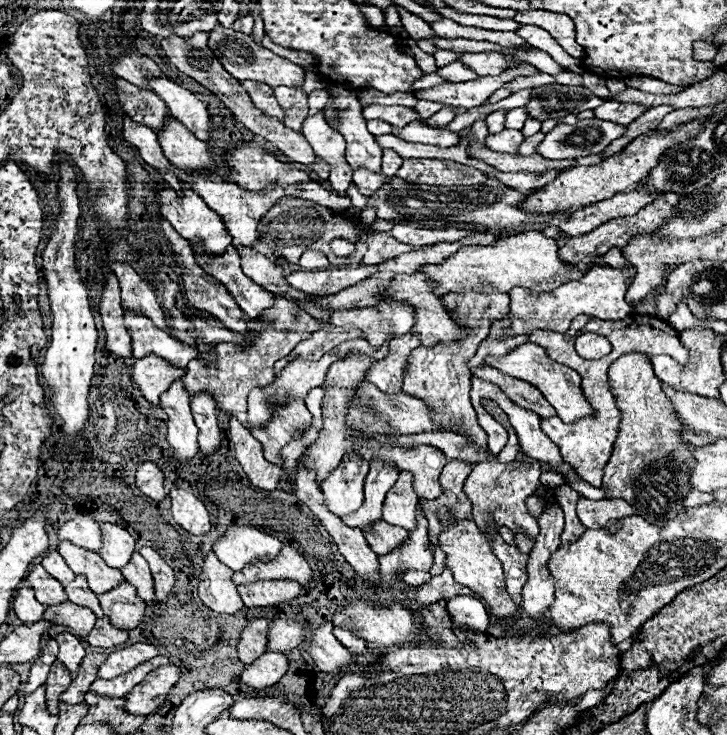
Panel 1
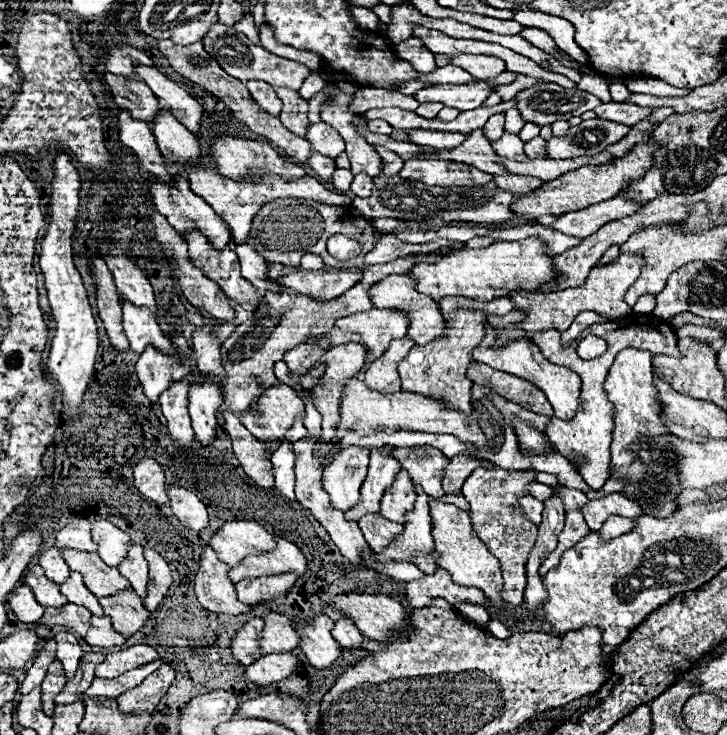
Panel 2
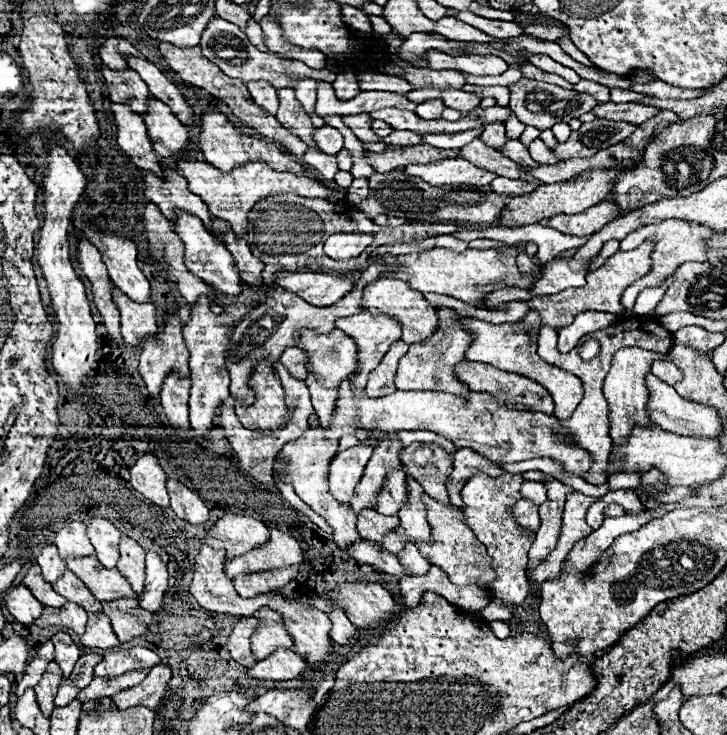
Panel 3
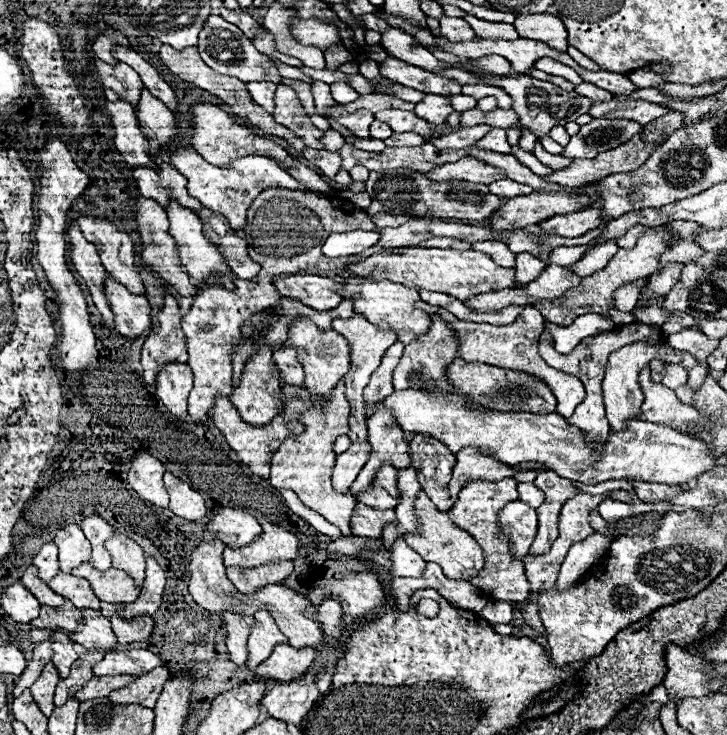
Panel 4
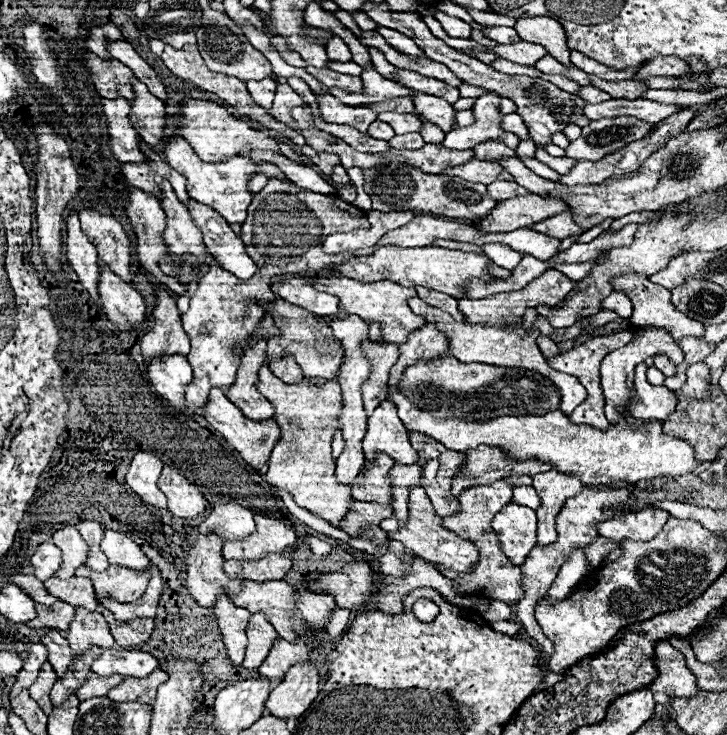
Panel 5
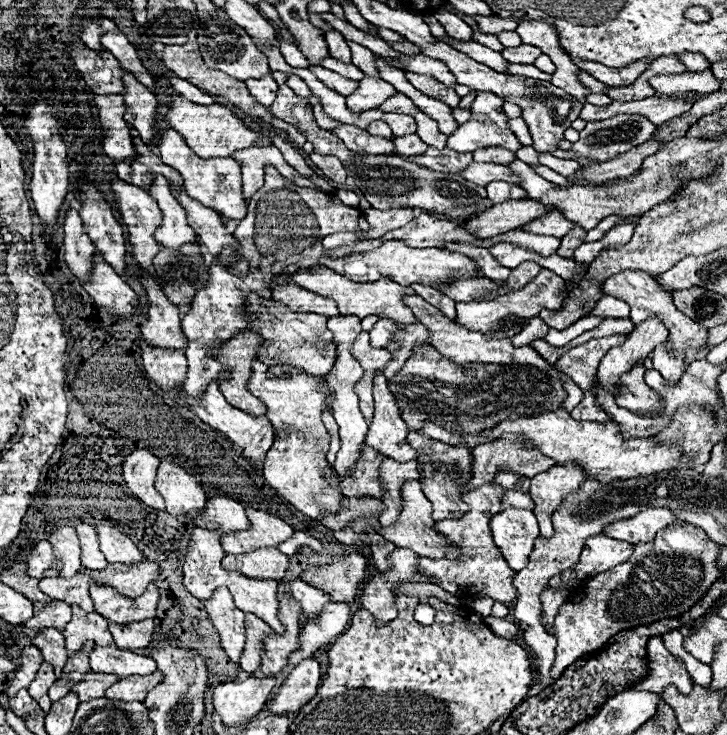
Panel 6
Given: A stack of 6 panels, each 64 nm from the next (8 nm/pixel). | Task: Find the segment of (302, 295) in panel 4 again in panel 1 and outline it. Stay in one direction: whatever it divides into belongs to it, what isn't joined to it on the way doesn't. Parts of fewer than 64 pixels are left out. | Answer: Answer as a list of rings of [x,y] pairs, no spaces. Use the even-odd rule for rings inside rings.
[[[358,264],[346,268],[332,268],[332,270],[300,270],[286,276],[288,284],[296,290],[302,290],[312,296],[330,296],[336,294],[360,280],[366,280],[376,272],[376,264]]]

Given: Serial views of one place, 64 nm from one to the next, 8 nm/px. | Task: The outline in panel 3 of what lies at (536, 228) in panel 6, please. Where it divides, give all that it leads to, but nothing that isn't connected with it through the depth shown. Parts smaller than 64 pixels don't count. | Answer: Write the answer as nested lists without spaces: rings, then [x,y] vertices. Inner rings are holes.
[[[604,200],[596,206],[586,208],[580,214],[558,214],[550,218],[546,226],[570,236],[592,236],[604,224],[608,224],[608,220],[614,220],[616,216],[622,216],[622,214],[628,214],[628,210],[620,210],[616,202]]]

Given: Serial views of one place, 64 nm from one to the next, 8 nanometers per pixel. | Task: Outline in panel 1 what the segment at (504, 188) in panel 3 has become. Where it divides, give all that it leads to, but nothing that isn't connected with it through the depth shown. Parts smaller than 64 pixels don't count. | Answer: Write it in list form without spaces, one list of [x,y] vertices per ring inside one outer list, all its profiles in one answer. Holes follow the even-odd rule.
[[[548,170],[544,174],[534,174],[534,172],[496,172],[492,174],[494,178],[498,178],[502,184],[510,186],[510,188],[518,188],[520,192],[526,190],[538,190],[544,184],[550,184],[562,170]]]

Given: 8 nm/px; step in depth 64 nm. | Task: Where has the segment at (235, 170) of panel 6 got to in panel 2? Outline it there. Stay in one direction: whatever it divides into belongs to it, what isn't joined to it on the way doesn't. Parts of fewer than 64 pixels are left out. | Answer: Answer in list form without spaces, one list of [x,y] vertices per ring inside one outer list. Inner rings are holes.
[[[192,166],[190,170],[186,168],[186,174],[190,176],[190,188],[194,190],[194,194],[202,196],[214,208],[214,212],[228,224],[236,244],[242,244],[242,242],[246,242],[250,238],[250,228],[252,228],[252,220],[254,220],[256,212],[260,212],[260,208],[264,204],[268,204],[270,200],[293,197],[324,202],[328,206],[350,206],[352,204],[352,198],[348,198],[344,194],[338,194],[338,192],[332,192],[332,190],[326,190],[316,178],[310,178],[310,176],[286,182],[280,176],[264,174],[256,182],[252,182],[252,180],[236,182],[236,180],[224,178],[222,174],[210,170],[210,168],[204,168],[204,166]]]

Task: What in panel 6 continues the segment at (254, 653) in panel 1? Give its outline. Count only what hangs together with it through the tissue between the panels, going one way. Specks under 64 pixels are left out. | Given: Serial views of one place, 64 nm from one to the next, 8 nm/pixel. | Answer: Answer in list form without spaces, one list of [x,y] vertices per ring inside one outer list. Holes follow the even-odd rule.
[[[218,588],[210,600],[204,602],[212,624],[216,626],[220,640],[222,640],[222,648],[226,650],[228,658],[232,662],[240,660],[240,654],[244,650],[246,644],[246,636],[244,636],[244,612],[240,612],[234,606],[232,594],[228,592],[228,588]]]

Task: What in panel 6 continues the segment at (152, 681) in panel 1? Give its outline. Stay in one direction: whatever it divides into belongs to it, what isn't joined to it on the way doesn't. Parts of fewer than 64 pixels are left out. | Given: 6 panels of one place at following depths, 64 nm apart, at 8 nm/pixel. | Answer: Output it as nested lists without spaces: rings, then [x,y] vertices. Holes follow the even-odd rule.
[[[156,670],[150,676],[128,676],[128,678],[122,678],[120,682],[116,682],[112,688],[108,688],[106,698],[122,700],[122,702],[134,702],[134,700],[144,702],[146,694],[154,686],[158,686],[162,680],[164,680],[164,676],[160,670]]]

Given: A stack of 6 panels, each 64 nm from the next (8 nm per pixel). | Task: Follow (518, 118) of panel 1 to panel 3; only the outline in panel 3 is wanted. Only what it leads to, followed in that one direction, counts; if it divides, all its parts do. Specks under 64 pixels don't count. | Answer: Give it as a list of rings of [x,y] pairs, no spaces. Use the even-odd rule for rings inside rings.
[[[510,114],[508,116],[508,120],[506,120],[506,136],[508,138],[520,138],[520,134],[524,132],[524,124],[520,124],[520,120],[516,120],[516,116],[514,114]]]

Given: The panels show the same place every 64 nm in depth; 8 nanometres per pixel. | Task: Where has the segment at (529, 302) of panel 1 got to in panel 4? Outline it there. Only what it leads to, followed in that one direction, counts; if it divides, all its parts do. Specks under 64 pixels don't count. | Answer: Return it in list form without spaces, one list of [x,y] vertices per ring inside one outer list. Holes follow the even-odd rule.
[[[650,228],[646,234],[640,236],[638,244],[632,248],[632,250],[618,250],[614,258],[610,258],[610,262],[606,264],[604,270],[592,274],[592,276],[586,276],[582,280],[582,284],[578,288],[570,288],[568,292],[564,292],[564,296],[556,298],[554,302],[550,300],[540,300],[536,304],[532,304],[534,308],[538,308],[544,316],[546,322],[550,324],[558,324],[558,326],[568,326],[574,322],[576,316],[582,316],[582,314],[588,314],[588,312],[608,312],[614,308],[612,300],[614,300],[614,292],[618,288],[622,288],[624,284],[632,282],[632,280],[638,280],[638,278],[644,278],[644,276],[652,276],[658,272],[660,264],[658,264],[658,256],[664,252],[664,248],[668,246],[672,234],[668,230],[662,230],[662,228]]]

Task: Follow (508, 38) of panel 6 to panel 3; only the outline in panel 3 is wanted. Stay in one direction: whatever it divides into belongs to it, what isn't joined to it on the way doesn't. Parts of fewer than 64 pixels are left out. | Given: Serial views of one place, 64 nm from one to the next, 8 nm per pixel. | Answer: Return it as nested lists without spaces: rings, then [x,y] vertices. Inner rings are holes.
[[[458,12],[456,14],[458,20],[490,34],[490,36],[496,36],[496,38],[518,38],[524,34],[524,30],[516,24],[516,22],[504,22],[504,20],[490,20],[490,18],[482,18],[474,12]]]

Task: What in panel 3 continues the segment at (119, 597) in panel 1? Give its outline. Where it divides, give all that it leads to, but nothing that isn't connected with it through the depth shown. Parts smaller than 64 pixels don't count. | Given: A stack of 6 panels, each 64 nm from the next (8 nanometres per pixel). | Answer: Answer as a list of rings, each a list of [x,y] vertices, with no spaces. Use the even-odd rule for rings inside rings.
[[[118,598],[112,602],[102,602],[102,606],[104,606],[104,614],[110,616],[112,620],[112,628],[116,636],[122,642],[128,642],[134,636],[144,634],[152,620],[152,614],[144,612],[138,606],[136,598]]]

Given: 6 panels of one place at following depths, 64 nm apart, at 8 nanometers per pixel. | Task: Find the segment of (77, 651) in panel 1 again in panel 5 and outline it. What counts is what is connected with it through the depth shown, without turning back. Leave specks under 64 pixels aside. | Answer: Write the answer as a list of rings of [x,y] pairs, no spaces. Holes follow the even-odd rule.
[[[52,630],[40,642],[46,644],[46,648],[48,648],[48,662],[54,666],[56,674],[64,676],[64,672],[68,670],[68,664],[74,658],[74,654],[72,654],[72,650],[68,646],[68,640],[64,636],[60,636],[58,630]]]

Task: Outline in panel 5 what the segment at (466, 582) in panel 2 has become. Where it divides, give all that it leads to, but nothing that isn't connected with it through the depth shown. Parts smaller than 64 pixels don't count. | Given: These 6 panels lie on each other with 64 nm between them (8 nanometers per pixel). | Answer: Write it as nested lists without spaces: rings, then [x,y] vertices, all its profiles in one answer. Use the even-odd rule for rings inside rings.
[[[420,486],[412,488],[410,494],[410,520],[396,534],[388,534],[388,538],[400,540],[408,550],[418,554],[426,562],[442,564],[444,568],[454,572],[470,572],[478,562],[478,550],[474,548],[474,544],[470,540],[456,536],[456,532],[448,532],[448,528],[444,528],[444,518],[436,516],[432,502],[428,500],[424,488]]]

